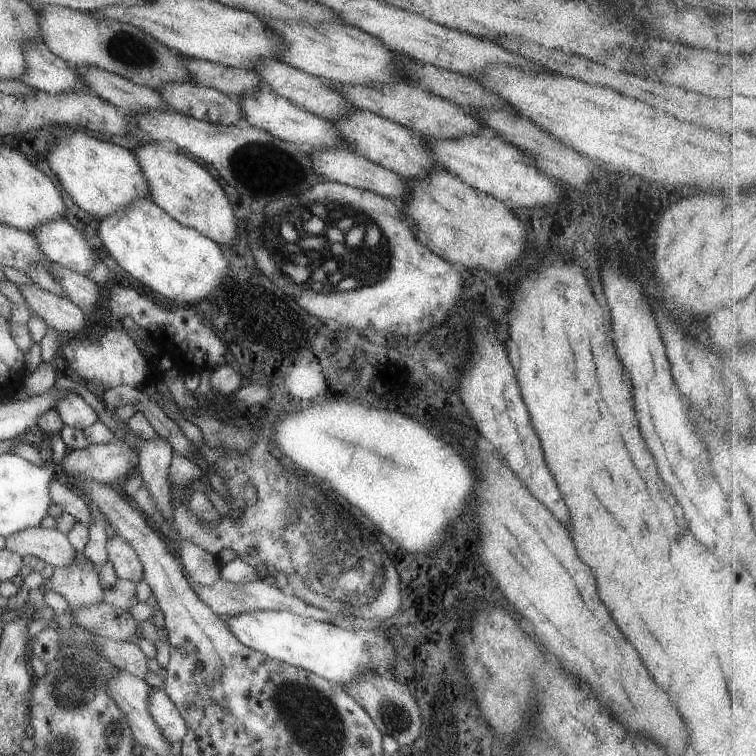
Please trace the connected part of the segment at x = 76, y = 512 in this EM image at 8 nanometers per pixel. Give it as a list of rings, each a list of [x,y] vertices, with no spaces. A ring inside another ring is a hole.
[[[55,474],[48,482],[49,498],[53,503],[59,505],[63,511],[74,516],[80,523],[87,526],[90,523],[90,510],[86,502],[69,484],[62,481]]]

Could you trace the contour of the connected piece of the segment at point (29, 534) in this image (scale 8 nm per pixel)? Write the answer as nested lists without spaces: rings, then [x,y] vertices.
[[[39,525],[19,529],[4,539],[5,549],[20,557],[36,556],[52,567],[68,565],[79,554],[62,532]]]

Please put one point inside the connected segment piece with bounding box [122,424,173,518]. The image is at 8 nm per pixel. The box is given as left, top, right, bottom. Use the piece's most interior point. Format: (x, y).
(154, 455)

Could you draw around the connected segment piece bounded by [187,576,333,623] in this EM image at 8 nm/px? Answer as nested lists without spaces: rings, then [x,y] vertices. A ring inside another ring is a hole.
[[[187,576],[189,586],[198,596],[199,601],[203,601],[211,610],[221,618],[235,616],[236,614],[250,610],[286,610],[302,617],[312,618],[324,623],[330,622],[331,617],[327,611],[305,604],[300,598],[291,595],[288,591],[276,589],[273,585],[263,583],[260,579],[255,579],[245,584],[232,583],[225,579],[217,578],[209,586],[197,584]]]

